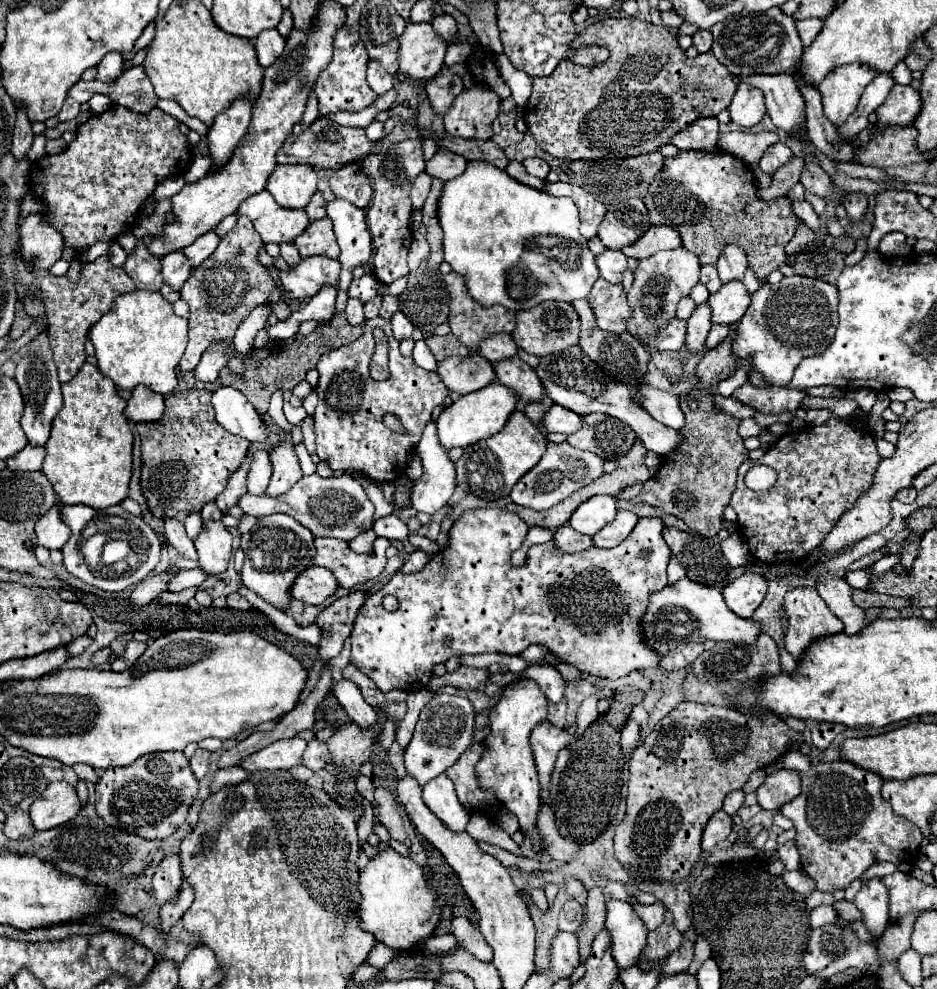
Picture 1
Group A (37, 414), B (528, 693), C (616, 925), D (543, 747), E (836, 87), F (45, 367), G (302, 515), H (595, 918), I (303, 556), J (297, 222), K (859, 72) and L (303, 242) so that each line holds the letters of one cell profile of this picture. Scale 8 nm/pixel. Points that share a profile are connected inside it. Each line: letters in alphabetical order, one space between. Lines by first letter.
A F
B
C
D
E K
G
H
I
J
L

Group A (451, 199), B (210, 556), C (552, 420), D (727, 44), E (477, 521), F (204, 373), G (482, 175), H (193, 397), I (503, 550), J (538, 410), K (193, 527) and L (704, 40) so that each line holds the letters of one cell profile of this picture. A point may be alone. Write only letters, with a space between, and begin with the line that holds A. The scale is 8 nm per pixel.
A G
B
C
D
E I
F
H
J
K
L

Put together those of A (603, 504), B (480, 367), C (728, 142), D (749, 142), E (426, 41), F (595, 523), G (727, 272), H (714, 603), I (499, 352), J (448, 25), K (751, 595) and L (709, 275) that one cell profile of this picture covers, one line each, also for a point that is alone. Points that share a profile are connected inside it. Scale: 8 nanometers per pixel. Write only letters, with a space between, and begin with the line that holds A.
A F
B
C D
E
G
H
I
J
K
L

